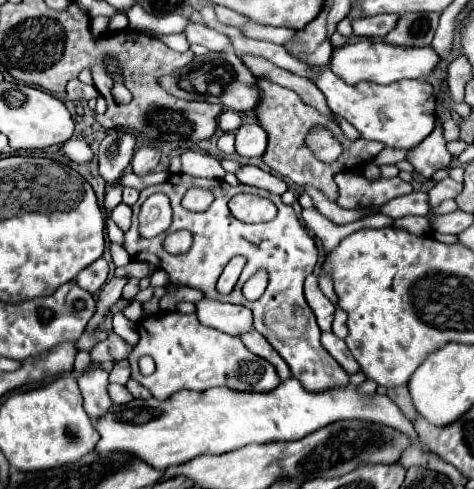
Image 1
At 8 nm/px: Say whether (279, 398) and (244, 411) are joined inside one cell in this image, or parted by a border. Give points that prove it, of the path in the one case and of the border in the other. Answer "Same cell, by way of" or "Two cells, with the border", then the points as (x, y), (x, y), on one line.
Same cell, by way of (261, 404)

